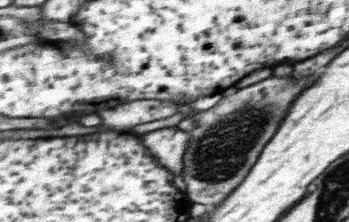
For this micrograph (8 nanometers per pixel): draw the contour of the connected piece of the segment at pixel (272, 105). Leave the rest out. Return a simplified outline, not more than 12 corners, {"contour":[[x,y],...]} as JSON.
{"contour":[[270,76],[195,112],[182,179],[223,202],[314,76]]}

